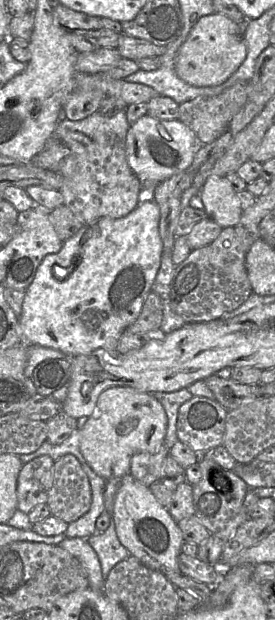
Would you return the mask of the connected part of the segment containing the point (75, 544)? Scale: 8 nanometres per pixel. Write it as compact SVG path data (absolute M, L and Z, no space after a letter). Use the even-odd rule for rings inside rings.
M66 538L59 546L76 557L88 576L90 588L97 591L104 591L105 579L102 575L101 565L95 550L83 538Z

